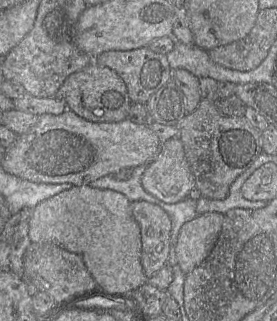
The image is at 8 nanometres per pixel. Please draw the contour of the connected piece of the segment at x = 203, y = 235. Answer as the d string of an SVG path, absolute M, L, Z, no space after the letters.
M207 212L185 223L176 244L177 262L187 275L212 252L222 230L224 214Z

